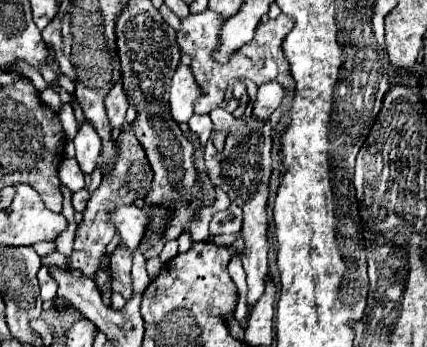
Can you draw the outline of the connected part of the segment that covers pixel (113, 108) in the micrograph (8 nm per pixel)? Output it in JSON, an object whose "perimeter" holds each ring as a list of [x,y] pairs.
{"perimeter":[[[116,82],[110,88],[110,94],[106,96],[106,114],[112,126],[122,126],[124,124],[124,116],[126,116],[126,108],[128,108],[128,98],[124,94],[122,82]]]}

